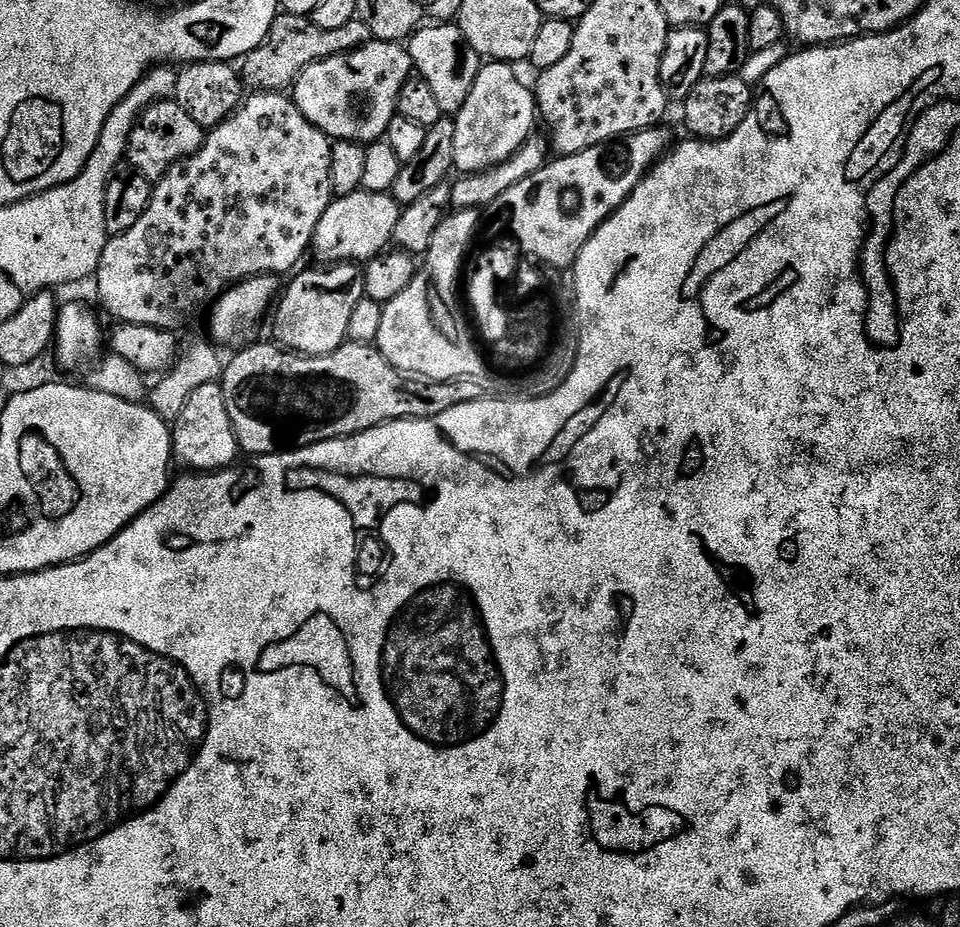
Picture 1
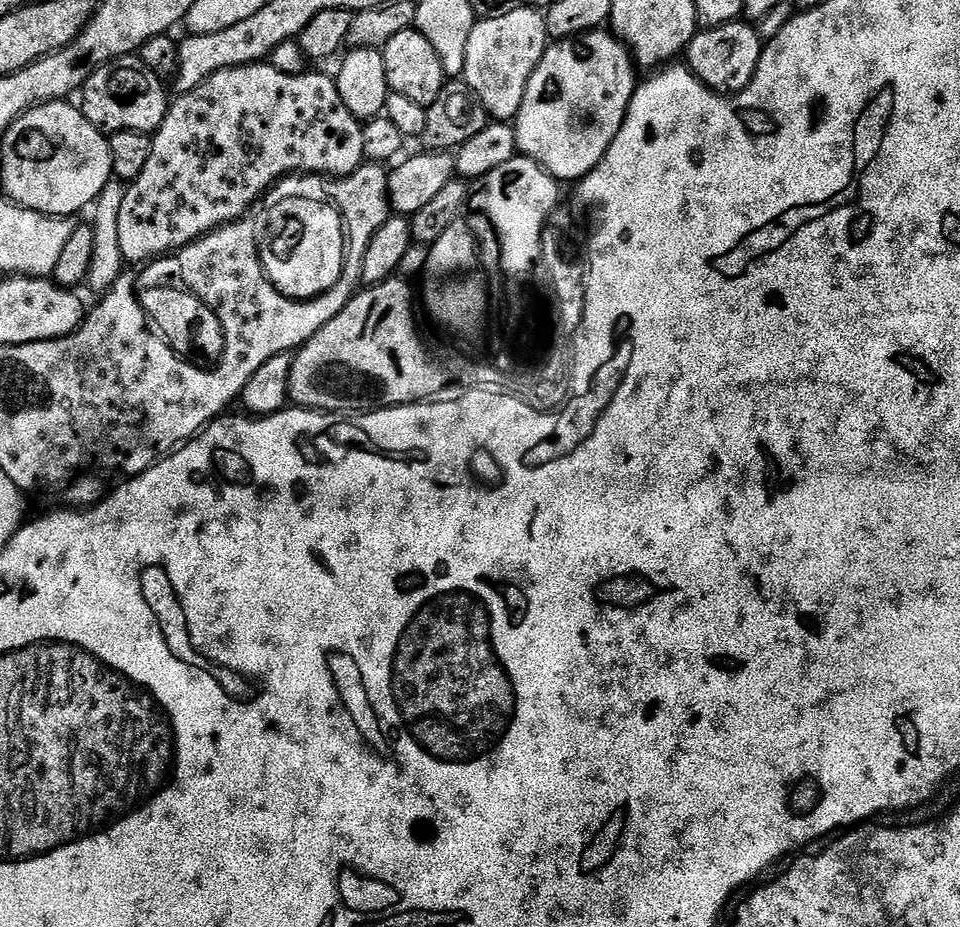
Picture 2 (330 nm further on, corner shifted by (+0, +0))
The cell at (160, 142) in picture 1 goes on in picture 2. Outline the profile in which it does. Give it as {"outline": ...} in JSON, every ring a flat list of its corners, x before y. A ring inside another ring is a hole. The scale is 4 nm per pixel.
{"outline":[[139,55,119,56,92,69,84,81,82,111,95,128,105,134,134,130,145,134,155,133,168,112,170,95,164,89,165,81,140,61]]}

